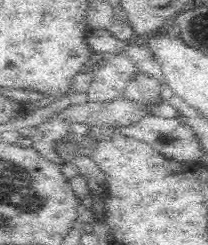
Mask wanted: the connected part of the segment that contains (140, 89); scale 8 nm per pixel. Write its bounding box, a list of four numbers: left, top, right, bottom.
[122,70,164,114]

